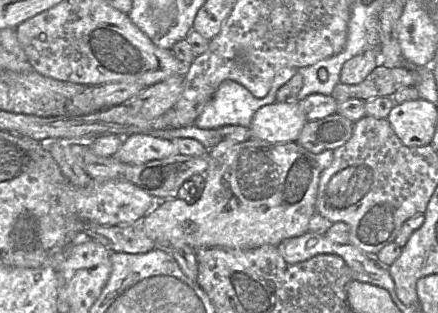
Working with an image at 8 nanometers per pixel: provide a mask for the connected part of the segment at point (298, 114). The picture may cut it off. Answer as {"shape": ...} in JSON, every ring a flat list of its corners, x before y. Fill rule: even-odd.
{"shape":[[281,103,261,107,249,126,251,137,271,143,296,141,307,119,299,103]]}

